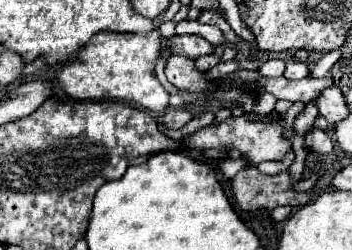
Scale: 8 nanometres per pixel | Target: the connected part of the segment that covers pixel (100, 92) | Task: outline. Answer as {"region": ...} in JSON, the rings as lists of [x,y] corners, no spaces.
{"region":[[[151,31],[149,35],[139,33],[97,33],[91,43],[77,55],[75,61],[65,63],[57,71],[57,81],[65,89],[65,93],[77,101],[103,101],[103,99],[125,99],[141,105],[147,111],[163,113],[169,107],[169,93],[155,77],[155,63],[161,55],[161,35],[159,31]]]}

